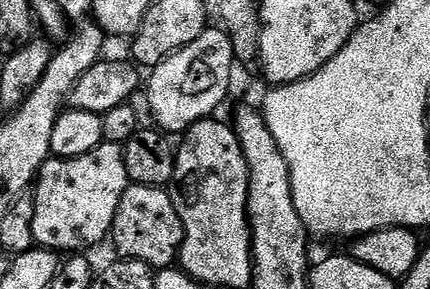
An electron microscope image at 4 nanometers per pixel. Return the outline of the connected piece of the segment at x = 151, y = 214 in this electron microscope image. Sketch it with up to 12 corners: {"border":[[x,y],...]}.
{"border":[[128,185],[111,225],[120,259],[176,265],[183,225],[161,186]]}

